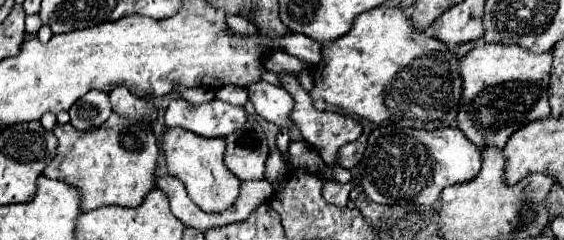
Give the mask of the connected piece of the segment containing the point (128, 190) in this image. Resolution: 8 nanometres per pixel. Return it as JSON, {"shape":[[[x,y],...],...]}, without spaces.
{"shape":[[[112,113],[102,127],[82,133],[66,123],[56,125],[54,135],[58,137],[58,153],[44,175],[74,185],[82,195],[82,211],[92,211],[102,205],[138,207],[146,193],[156,187],[160,151],[152,127],[146,121],[130,121]]]}

